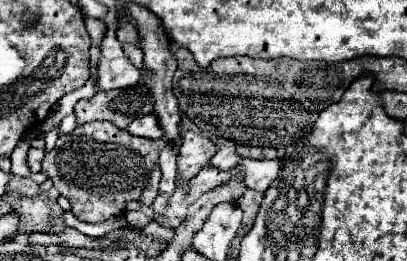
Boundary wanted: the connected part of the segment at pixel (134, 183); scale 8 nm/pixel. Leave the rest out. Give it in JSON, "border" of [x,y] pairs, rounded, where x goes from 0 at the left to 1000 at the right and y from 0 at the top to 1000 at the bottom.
{"border":[[[265,464],[206,471],[177,510],[143,525],[138,563],[103,609],[103,655],[133,693],[147,747],[172,770],[187,839],[206,854],[251,854],[305,824],[310,778],[349,755],[403,556],[413,556],[403,525],[383,540],[329,525]]]}

